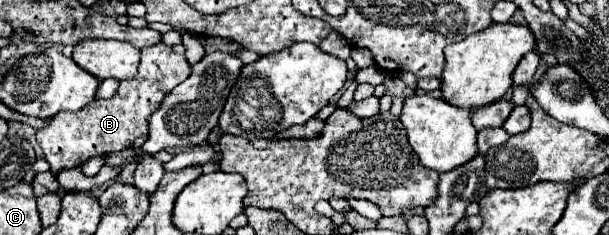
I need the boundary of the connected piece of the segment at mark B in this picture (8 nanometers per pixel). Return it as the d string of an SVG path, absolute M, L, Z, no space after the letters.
M166 44L142 48L138 78L122 82L110 100L92 100L78 112L58 112L52 122L36 134L52 174L82 166L92 156L108 156L126 150L138 136L148 134L148 118L158 110L166 94L190 76L190 70L192 66L186 56L174 54Z

